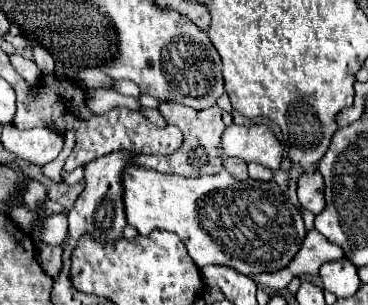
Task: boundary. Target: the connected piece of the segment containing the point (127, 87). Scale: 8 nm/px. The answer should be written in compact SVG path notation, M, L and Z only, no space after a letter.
M113 80L109 84L109 88L115 90L115 92L119 92L119 94L127 94L127 96L139 96L141 94L139 88L133 82L129 82L129 80Z

